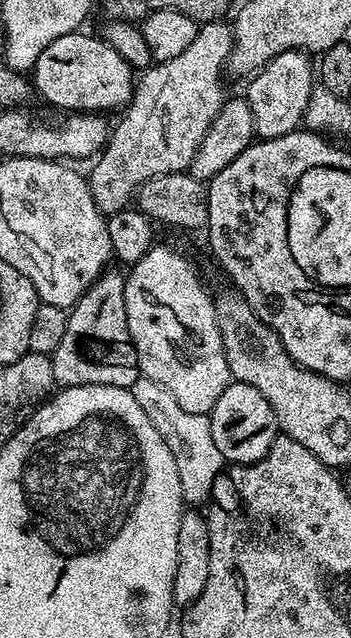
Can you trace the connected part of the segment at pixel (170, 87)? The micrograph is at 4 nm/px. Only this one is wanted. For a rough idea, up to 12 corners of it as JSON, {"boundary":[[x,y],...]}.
{"boundary":[[205,23],[138,76],[86,176],[104,216],[190,168],[235,36]]}

